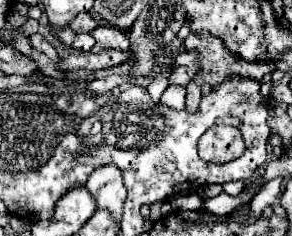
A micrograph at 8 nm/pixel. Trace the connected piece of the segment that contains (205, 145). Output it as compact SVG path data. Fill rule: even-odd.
M210 127L198 139L198 153L208 163L228 163L244 153L244 139L236 127Z

